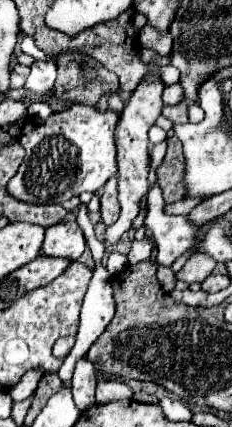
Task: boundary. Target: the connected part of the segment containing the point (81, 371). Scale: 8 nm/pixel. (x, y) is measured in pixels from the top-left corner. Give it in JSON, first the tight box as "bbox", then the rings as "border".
{"bbox":[73,359,97,411],"border":[[[81,359],[75,365],[73,373],[73,399],[81,411],[95,403],[95,385],[97,385],[95,369],[89,369],[89,361]]]}

